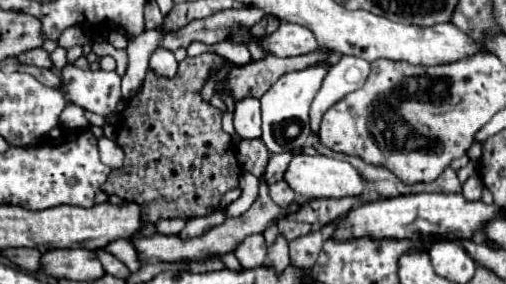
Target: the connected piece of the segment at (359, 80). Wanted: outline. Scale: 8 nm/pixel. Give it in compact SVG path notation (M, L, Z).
M342 56L340 62L330 68L328 76L322 82L320 92L316 94L310 106L310 128L314 134L318 134L324 112L336 102L340 102L340 98L344 98L346 94L364 86L368 72L370 64L356 56Z

